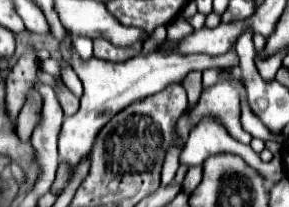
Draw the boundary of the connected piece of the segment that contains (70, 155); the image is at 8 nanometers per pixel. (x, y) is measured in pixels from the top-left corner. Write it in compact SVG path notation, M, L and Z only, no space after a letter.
M71 41L69 55L71 55L69 65L73 67L73 71L77 73L77 77L81 79L81 83L85 87L79 111L73 117L67 117L63 121L61 135L59 135L59 155L63 161L71 163L73 167L77 167L77 163L91 151L91 147L93 147L99 131L105 127L105 123L109 123L113 119L113 115L117 115L119 111L123 111L131 103L139 101L143 97L155 95L157 91L163 91L165 87L169 87L173 83L183 83L191 71L205 71L211 67L231 67L231 65L237 67L237 53L235 51L229 51L221 57L149 53L149 55L135 55L135 57L121 61L121 63L113 63L113 61L103 61L97 57L83 61Z

